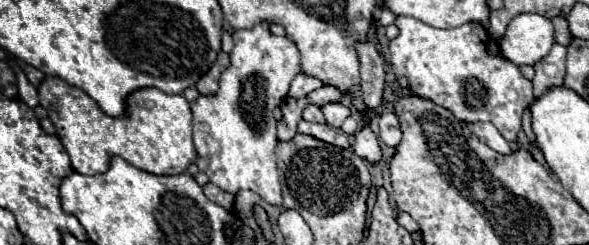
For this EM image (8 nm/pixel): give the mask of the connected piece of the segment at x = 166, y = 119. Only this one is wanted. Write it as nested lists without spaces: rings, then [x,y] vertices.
[[[47,76],[39,84],[39,102],[49,112],[57,136],[79,174],[103,174],[109,168],[111,154],[151,174],[181,174],[197,158],[191,138],[191,108],[181,94],[171,96],[159,88],[139,88],[127,96],[123,116],[113,118],[103,114],[83,90]]]

